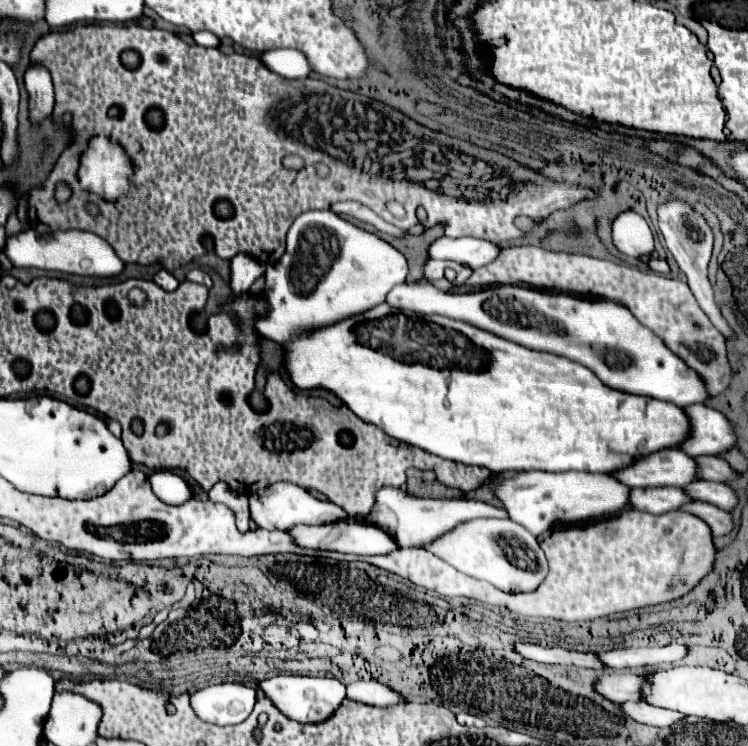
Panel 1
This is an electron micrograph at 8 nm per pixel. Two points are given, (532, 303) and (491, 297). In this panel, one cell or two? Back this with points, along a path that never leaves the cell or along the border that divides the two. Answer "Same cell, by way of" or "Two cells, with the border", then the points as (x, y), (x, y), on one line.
Same cell, by way of (518, 292), (500, 291)

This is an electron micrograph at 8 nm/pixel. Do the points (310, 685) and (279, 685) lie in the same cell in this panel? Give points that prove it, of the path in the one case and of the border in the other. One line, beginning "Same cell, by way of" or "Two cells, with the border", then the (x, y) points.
Same cell, by way of (295, 685)

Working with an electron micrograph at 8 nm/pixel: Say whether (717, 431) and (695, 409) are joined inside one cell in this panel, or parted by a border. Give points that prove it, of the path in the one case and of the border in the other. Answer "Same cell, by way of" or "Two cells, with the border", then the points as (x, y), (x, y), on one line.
Same cell, by way of (707, 422)

